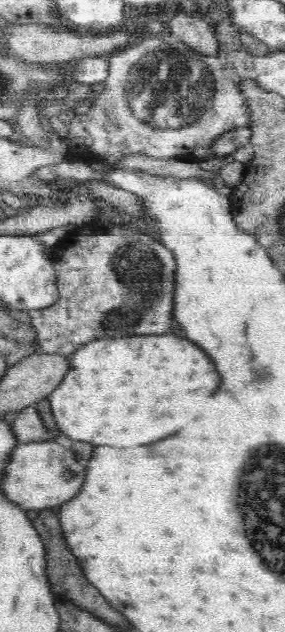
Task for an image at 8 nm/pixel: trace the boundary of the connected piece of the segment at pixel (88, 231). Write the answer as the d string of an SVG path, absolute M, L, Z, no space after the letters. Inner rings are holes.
M96 223L83 224L70 232L67 232L53 247L52 252L53 269L56 273L56 284L58 285L59 300L53 305L45 309L25 310L25 313L31 319L30 325L35 328L37 332L37 341L40 346L39 353L41 354L55 354L55 355L73 355L81 346L89 343L90 341L111 338L119 339L119 337L127 337L127 335L161 335L165 331L169 331L167 327L173 325L173 302L175 295L173 291L175 277L175 258L161 242L153 239L148 234L139 234L137 231L130 228L123 228L119 233L115 231L103 230L101 226Z

